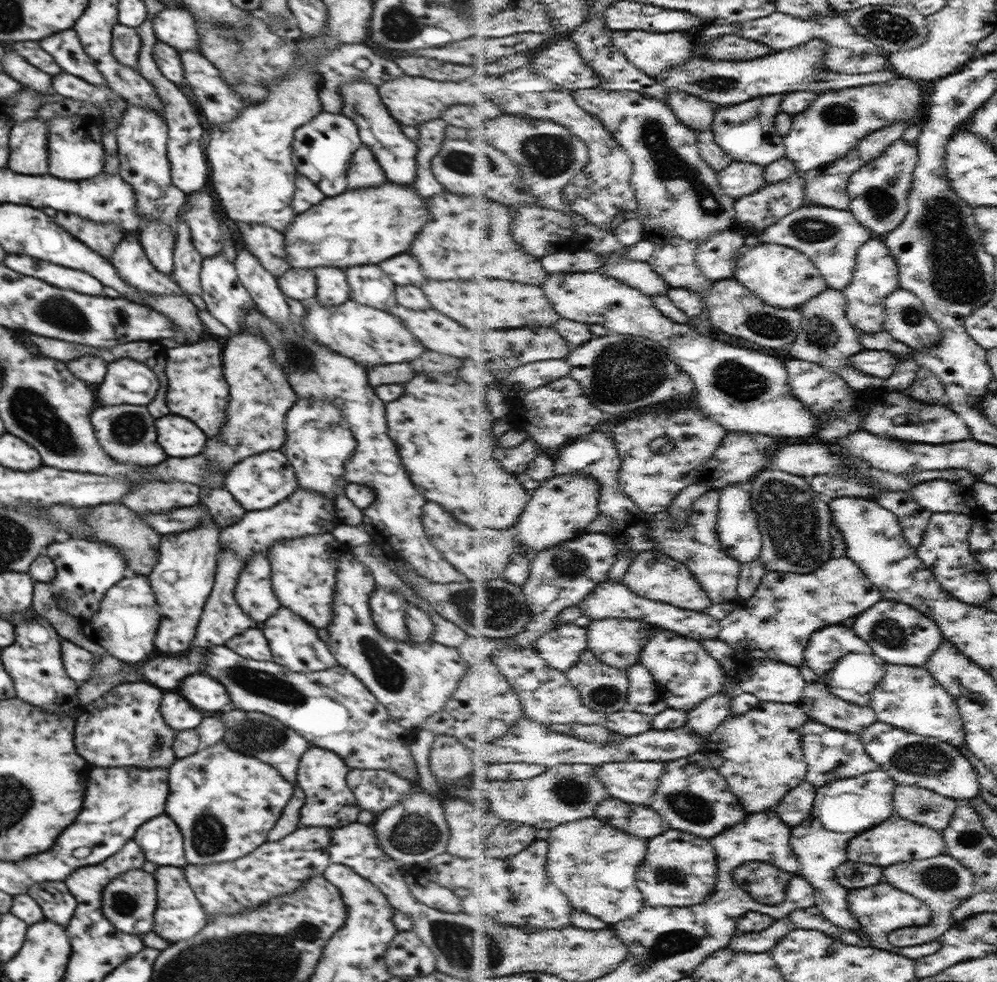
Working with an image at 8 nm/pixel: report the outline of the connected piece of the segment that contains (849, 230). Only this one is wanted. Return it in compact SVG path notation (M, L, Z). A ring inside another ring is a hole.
M806 203L800 210L767 228L760 234L760 239L763 244L783 244L807 253L821 269L829 286L845 291L857 273L858 253L874 238L874 233L849 210Z

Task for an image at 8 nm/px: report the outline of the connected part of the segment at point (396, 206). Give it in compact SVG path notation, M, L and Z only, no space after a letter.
M382 184L378 190L362 188L344 192L302 212L294 220L294 228L292 224L286 227L283 232L285 259L292 268L312 270L317 266L348 268L378 264L390 256L408 252L412 238L420 232L426 220L430 220L426 200L416 196L410 186Z

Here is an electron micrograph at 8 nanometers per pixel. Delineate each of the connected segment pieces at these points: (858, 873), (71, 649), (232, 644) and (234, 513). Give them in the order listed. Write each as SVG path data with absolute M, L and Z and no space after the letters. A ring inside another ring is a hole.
M850 860L837 871L837 876L838 881L844 887L852 890L872 887L885 882L884 870L882 866Z
M65 639L61 642L61 655L66 674L72 680L81 684L93 677L97 655Z
M250 628L250 630L234 636L226 646L246 659L272 661L269 642L258 628Z
M202 488L200 500L208 506L210 514L220 526L230 526L244 516L244 508L224 488Z

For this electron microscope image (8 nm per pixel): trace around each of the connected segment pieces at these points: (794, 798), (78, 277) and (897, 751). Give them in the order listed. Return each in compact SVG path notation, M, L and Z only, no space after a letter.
M807 778L786 796L777 811L790 826L800 826L806 818L812 817L818 791L819 787Z
M7 254L3 264L26 276L46 281L56 288L63 288L90 296L102 295L105 287L97 278L87 272L66 268L59 264L38 260L30 256Z
M880 720L866 728L861 737L874 760L877 760L899 784L917 784L957 801L970 801L980 796L981 785L977 769L959 748L949 742L931 736L920 736Z

